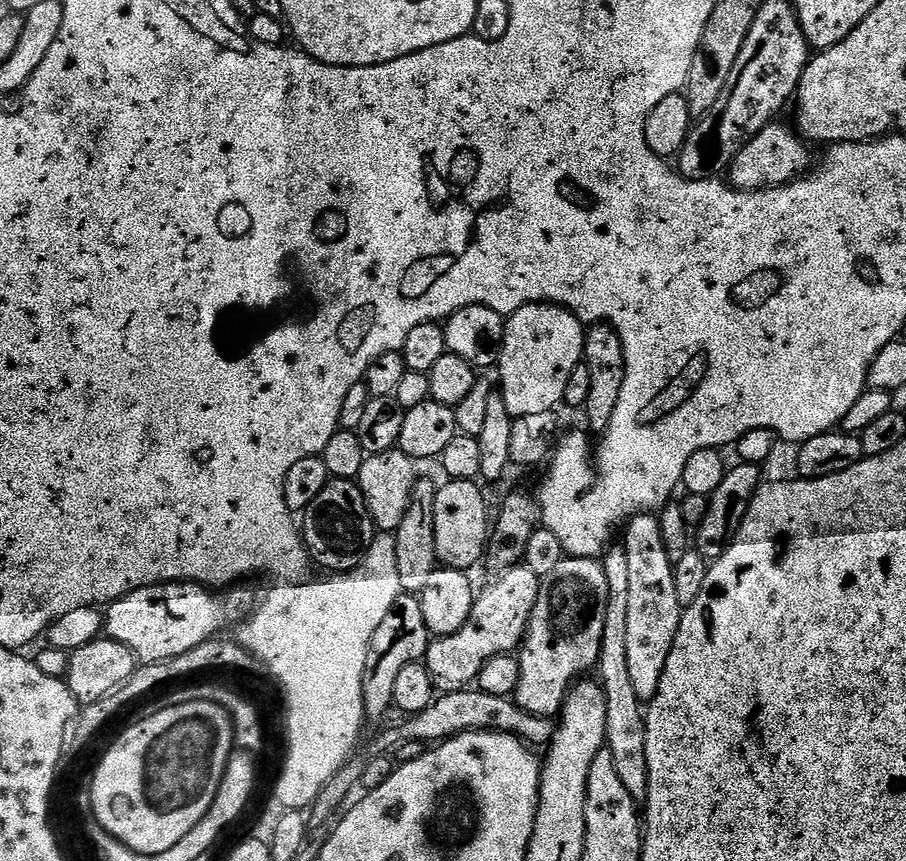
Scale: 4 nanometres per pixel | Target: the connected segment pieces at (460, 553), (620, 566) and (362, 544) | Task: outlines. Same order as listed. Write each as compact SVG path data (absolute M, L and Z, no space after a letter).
M448 480L445 488L436 493L434 504L434 538L436 539L436 558L443 567L472 570L479 560L486 556L490 535L490 516L488 520L488 504L480 493L479 483L470 480Z
M616 546L603 557L604 573L608 583L606 630L598 665L599 683L606 694L606 748L614 754L614 766L626 785L626 790L637 802L648 799L648 767L646 766L646 708L638 698L630 678L626 659L626 616L630 610L630 565L623 547Z
M329 479L322 494L318 494L318 498L314 498L314 502L310 502L310 506L302 513L302 535L309 557L315 563L317 560L322 567L329 568L327 570L329 573L343 574L358 567L368 556L370 546L378 535L376 523L373 522L370 510L366 506L366 498L362 494L359 483L356 480Z

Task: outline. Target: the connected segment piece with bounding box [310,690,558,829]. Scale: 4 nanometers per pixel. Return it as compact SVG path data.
M479 690L446 692L437 695L432 704L426 706L426 710L411 713L407 718L401 720L404 720L401 724L396 724L393 728L378 733L369 742L368 753L365 756L360 756L361 754L353 755L336 771L334 778L330 778L330 782L326 782L326 786L322 786L318 798L310 805L310 824L313 829L324 827L327 829L341 815L342 809L349 803L348 795L351 794L352 787L357 787L360 784L362 774L366 774L366 766L369 760L385 754L395 753L395 748L402 744L432 746L437 742L451 740L454 736L461 736L464 732L491 730L494 732L509 732L512 736L519 736L530 746L537 746L536 744L547 746L552 743L558 727L557 721L553 717L530 714L526 710L522 710L522 706L518 706L515 699L486 694Z

